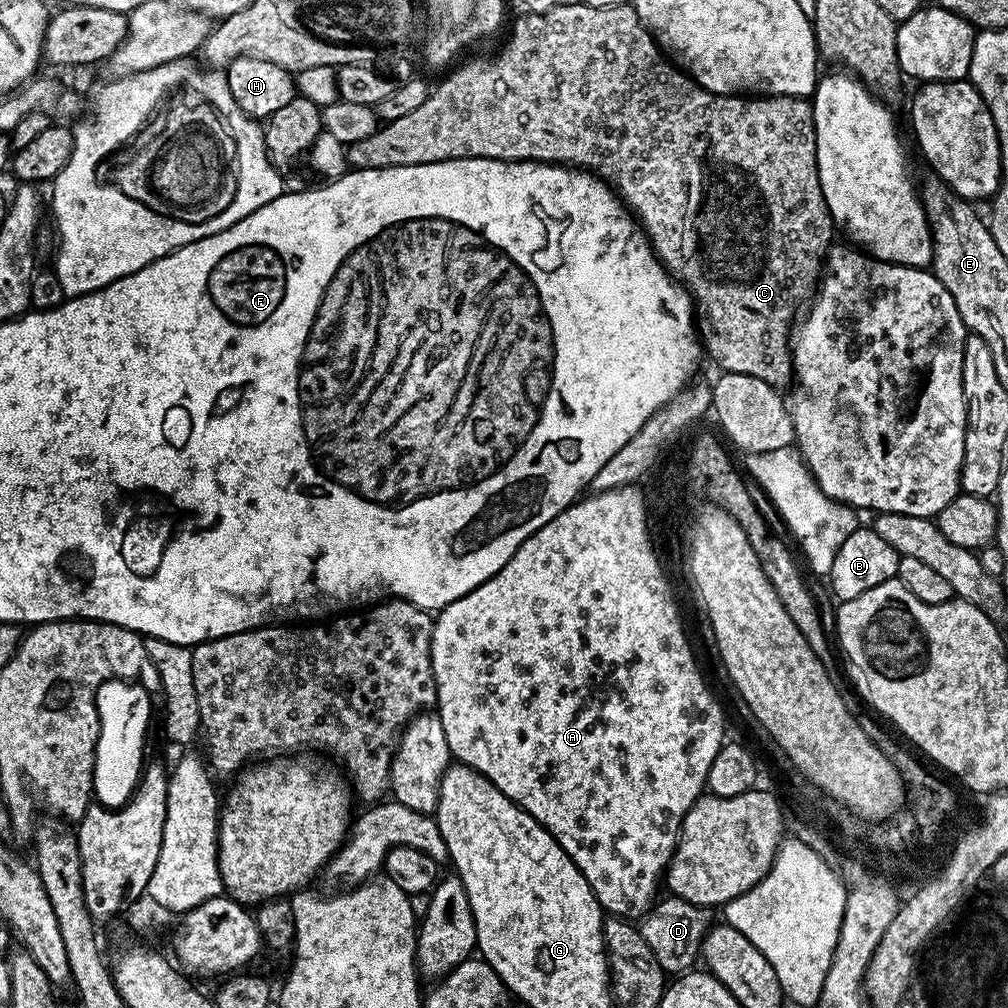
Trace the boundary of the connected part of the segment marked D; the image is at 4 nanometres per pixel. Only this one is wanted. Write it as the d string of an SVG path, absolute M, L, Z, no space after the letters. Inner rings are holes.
M668 894L657 899L646 915L639 917L638 927L642 938L650 946L654 958L658 958L658 966L666 974L683 974L697 963L704 947L704 936L713 927L712 912L698 904L691 904L682 898Z

